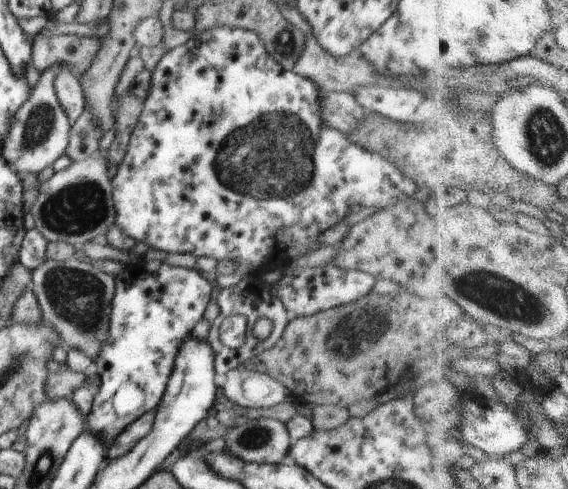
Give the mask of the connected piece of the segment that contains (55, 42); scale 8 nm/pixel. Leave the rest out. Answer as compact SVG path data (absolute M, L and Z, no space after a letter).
M38 33L33 41L32 58L36 70L42 72L57 63L69 63L76 73L84 74L100 48L100 39L77 35L47 37Z

